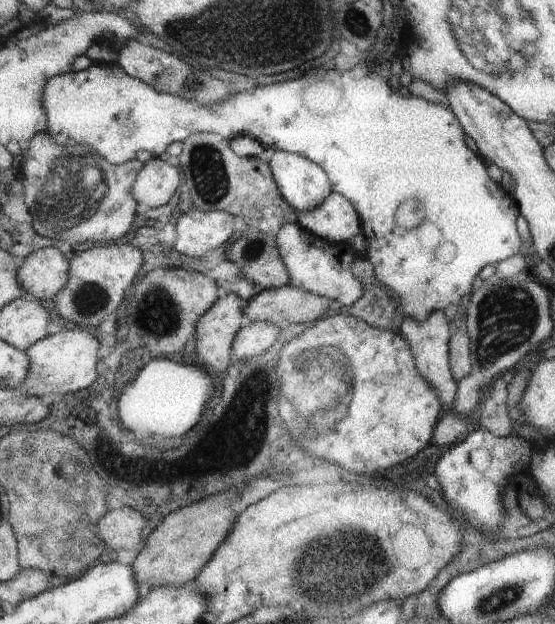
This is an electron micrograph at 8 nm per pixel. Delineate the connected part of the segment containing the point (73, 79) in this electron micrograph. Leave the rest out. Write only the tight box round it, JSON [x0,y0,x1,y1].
[44,63,521,322]

